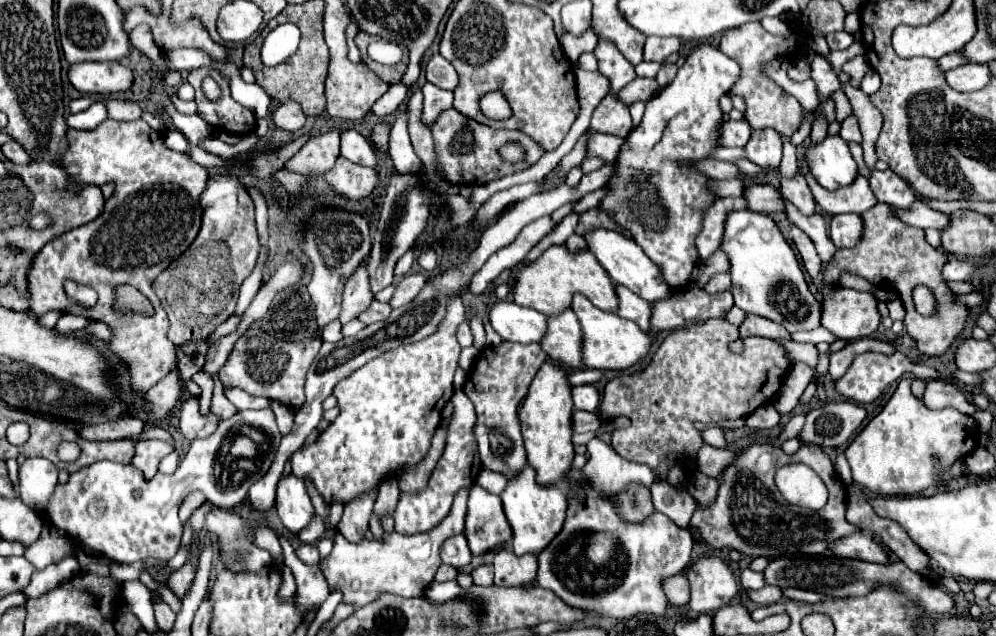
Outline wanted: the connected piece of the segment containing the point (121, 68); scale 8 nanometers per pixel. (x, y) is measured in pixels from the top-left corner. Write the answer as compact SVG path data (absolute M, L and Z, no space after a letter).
M80 62L70 66L68 80L78 92L112 94L130 88L132 70L122 62Z

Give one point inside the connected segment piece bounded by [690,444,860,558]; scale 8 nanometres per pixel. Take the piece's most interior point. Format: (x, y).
(749, 514)

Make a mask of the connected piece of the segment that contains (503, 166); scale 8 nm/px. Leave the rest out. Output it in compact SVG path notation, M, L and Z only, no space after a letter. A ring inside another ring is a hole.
M448 108L448 110L440 112L440 116L430 126L430 132L434 136L434 152L436 152L436 162L438 162L436 172L454 186L488 184L492 180L498 180L508 174L530 168L544 154L544 150L540 150L540 146L536 146L536 142L532 142L532 138L528 138L528 134L524 134L520 130L492 130L488 126L480 126L478 122L472 122L470 118L460 114L456 108ZM510 140L520 142L526 148L524 162L510 164L498 156L498 148Z

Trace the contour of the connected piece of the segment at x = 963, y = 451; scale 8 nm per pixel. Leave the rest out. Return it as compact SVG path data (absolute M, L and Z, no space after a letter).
M911 378L899 381L884 410L866 424L844 452L854 482L878 496L912 496L928 486L936 486L932 458L940 456L940 464L950 466L954 460L968 456L980 440L978 426L970 416L954 408L928 410L922 400L912 396L912 381Z

